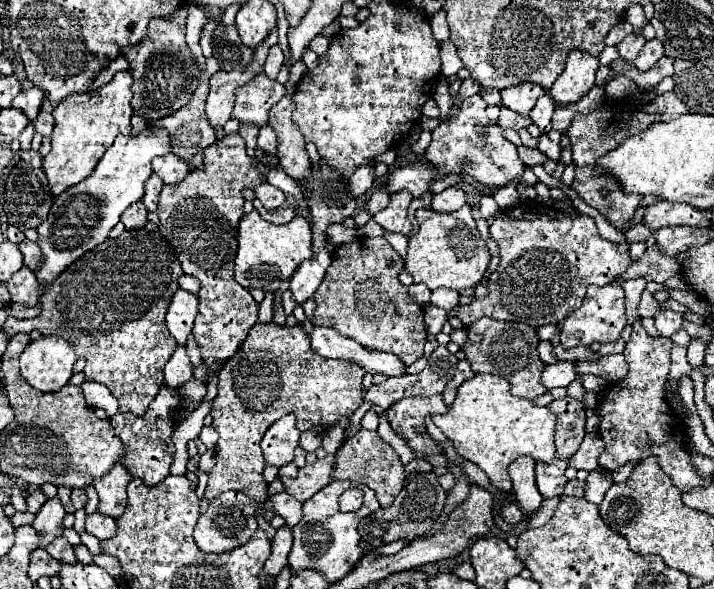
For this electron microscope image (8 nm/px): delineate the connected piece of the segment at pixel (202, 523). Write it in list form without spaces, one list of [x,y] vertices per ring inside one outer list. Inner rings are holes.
[[[235,490],[223,492],[221,496],[209,502],[209,508],[199,516],[195,524],[193,536],[195,536],[197,546],[203,552],[229,552],[245,544],[257,530],[255,512],[257,512],[257,504],[253,504],[253,500],[249,500],[249,496],[245,496],[243,492],[235,492]]]

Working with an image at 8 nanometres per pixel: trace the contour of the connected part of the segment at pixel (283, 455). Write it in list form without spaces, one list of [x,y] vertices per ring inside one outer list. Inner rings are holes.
[[[287,414],[277,420],[263,436],[261,448],[267,466],[285,466],[293,460],[293,450],[299,444],[299,430],[295,426],[295,416]]]

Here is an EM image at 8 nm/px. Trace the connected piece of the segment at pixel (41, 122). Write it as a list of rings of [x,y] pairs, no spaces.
[[[45,98],[43,100],[43,104],[41,104],[41,112],[39,112],[39,116],[37,116],[37,120],[33,122],[35,124],[35,132],[39,132],[41,136],[51,136],[51,132],[53,132],[53,102],[49,100],[49,98]]]

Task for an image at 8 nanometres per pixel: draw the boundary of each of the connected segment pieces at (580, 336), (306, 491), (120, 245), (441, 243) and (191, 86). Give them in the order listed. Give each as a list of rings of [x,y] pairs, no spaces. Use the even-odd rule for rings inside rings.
[[[613,284],[589,286],[581,308],[573,310],[561,326],[561,344],[566,349],[570,349],[576,346],[589,346],[596,341],[601,344],[613,342],[621,336],[625,324],[627,324],[627,318],[625,318],[623,288]]]
[[[327,454],[323,460],[317,460],[313,466],[303,466],[297,478],[279,478],[285,486],[285,492],[295,496],[299,502],[307,502],[313,494],[325,488],[331,482],[335,454]]]
[[[125,230],[119,238],[109,238],[95,250],[81,256],[45,290],[45,294],[41,296],[41,316],[33,320],[17,320],[9,316],[1,330],[9,338],[19,332],[29,334],[31,330],[41,330],[43,336],[53,334],[65,338],[77,352],[77,356],[83,356],[87,360],[87,366],[83,370],[85,380],[105,384],[109,392],[119,400],[119,412],[133,412],[142,416],[152,400],[155,400],[157,392],[165,386],[163,369],[177,348],[173,336],[167,330],[165,314],[171,304],[173,292],[177,292],[179,288],[177,278],[181,274],[181,262],[177,260],[177,254],[167,244],[167,240],[159,234],[159,230]]]
[[[465,204],[461,210],[451,214],[437,214],[431,208],[419,208],[415,218],[419,230],[409,238],[409,250],[405,256],[405,270],[413,276],[413,280],[427,284],[429,290],[437,290],[441,286],[453,290],[477,286],[489,266],[491,256],[475,228],[471,206]]]
[[[185,4],[165,20],[151,20],[149,36],[145,36],[141,44],[125,48],[123,56],[127,58],[131,66],[129,72],[133,74],[133,110],[147,122],[155,122],[181,110],[199,86],[201,68],[185,44]]]

